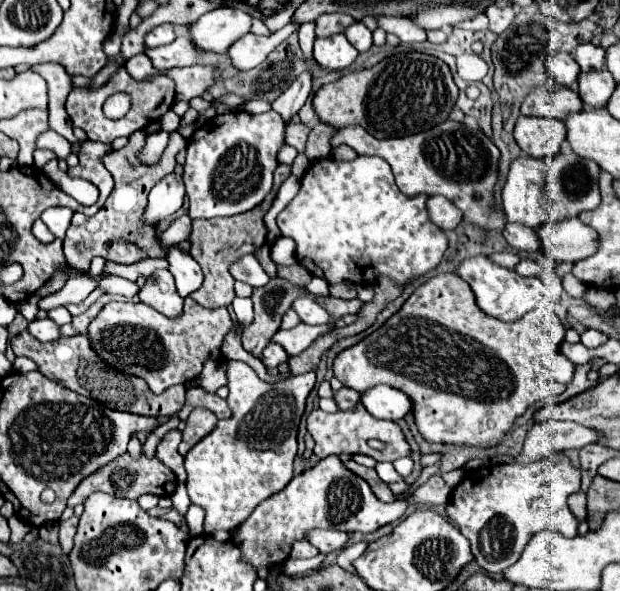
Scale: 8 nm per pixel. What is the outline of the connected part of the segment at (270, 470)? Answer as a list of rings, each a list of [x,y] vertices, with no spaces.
[[[229,361],[227,379],[227,405],[233,411],[233,415],[229,419],[221,419],[217,427],[185,455],[185,485],[189,499],[191,503],[207,511],[203,527],[205,535],[213,535],[215,531],[235,531],[263,499],[281,491],[293,479],[293,461],[297,457],[297,429],[305,411],[305,399],[316,384],[316,373],[310,371],[300,375],[289,375],[287,379],[281,379],[277,383],[267,383],[259,379],[247,363]]]

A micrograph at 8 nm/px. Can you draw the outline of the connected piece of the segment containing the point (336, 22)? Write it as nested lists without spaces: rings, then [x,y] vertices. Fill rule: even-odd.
[[[329,13],[329,15],[321,15],[315,21],[315,33],[317,37],[327,37],[327,35],[335,35],[335,33],[343,33],[349,25],[353,25],[355,19],[343,13]]]

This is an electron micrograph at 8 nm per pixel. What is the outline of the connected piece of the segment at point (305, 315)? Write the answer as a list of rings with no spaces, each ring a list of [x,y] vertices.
[[[299,297],[293,301],[293,311],[299,315],[299,319],[303,323],[309,325],[321,325],[321,323],[329,323],[329,315],[323,307],[319,307],[311,297]]]

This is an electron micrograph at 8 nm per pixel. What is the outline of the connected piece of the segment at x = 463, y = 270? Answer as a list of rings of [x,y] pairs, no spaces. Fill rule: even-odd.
[[[489,257],[465,259],[459,265],[457,275],[471,285],[481,311],[485,311],[485,315],[505,321],[505,323],[513,323],[519,317],[523,317],[527,311],[535,309],[541,299],[541,291],[543,291],[543,285],[537,277],[521,277],[513,269],[505,269],[495,263],[489,263]]]

